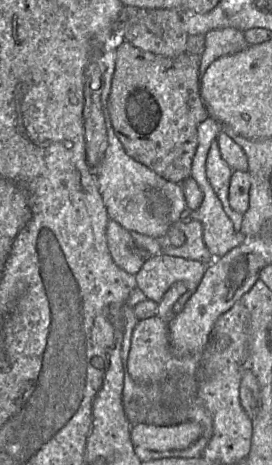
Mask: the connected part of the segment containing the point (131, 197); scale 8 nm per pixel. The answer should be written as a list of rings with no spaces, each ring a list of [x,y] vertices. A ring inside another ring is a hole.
[[[105,44],[101,54],[103,63],[101,102],[107,132],[107,148],[102,161],[94,169],[95,176],[110,220],[117,222],[130,232],[135,231],[153,238],[160,238],[167,234],[170,224],[180,220],[181,213],[189,207],[182,184],[164,179],[144,164],[131,158],[114,132],[107,103],[115,69],[115,49],[116,44]],[[161,195],[164,195],[171,204],[171,211],[167,218],[157,218],[150,211],[152,200]]]

